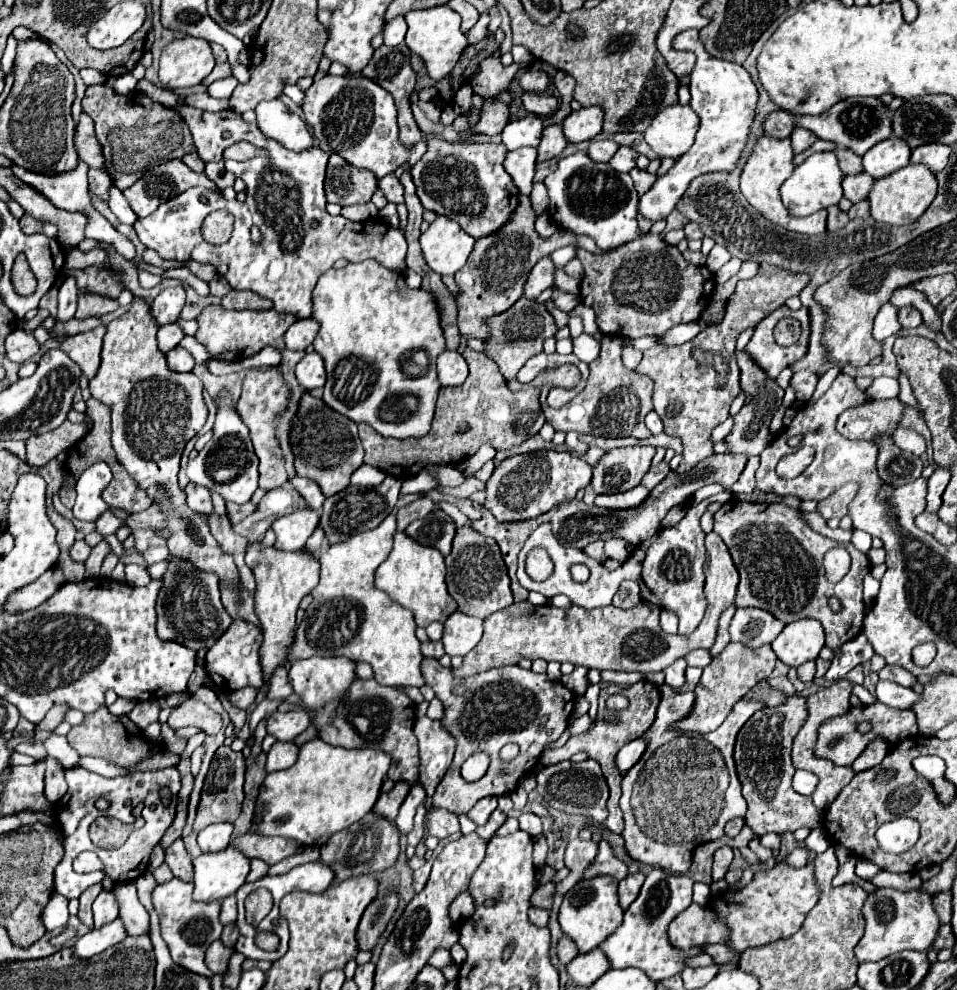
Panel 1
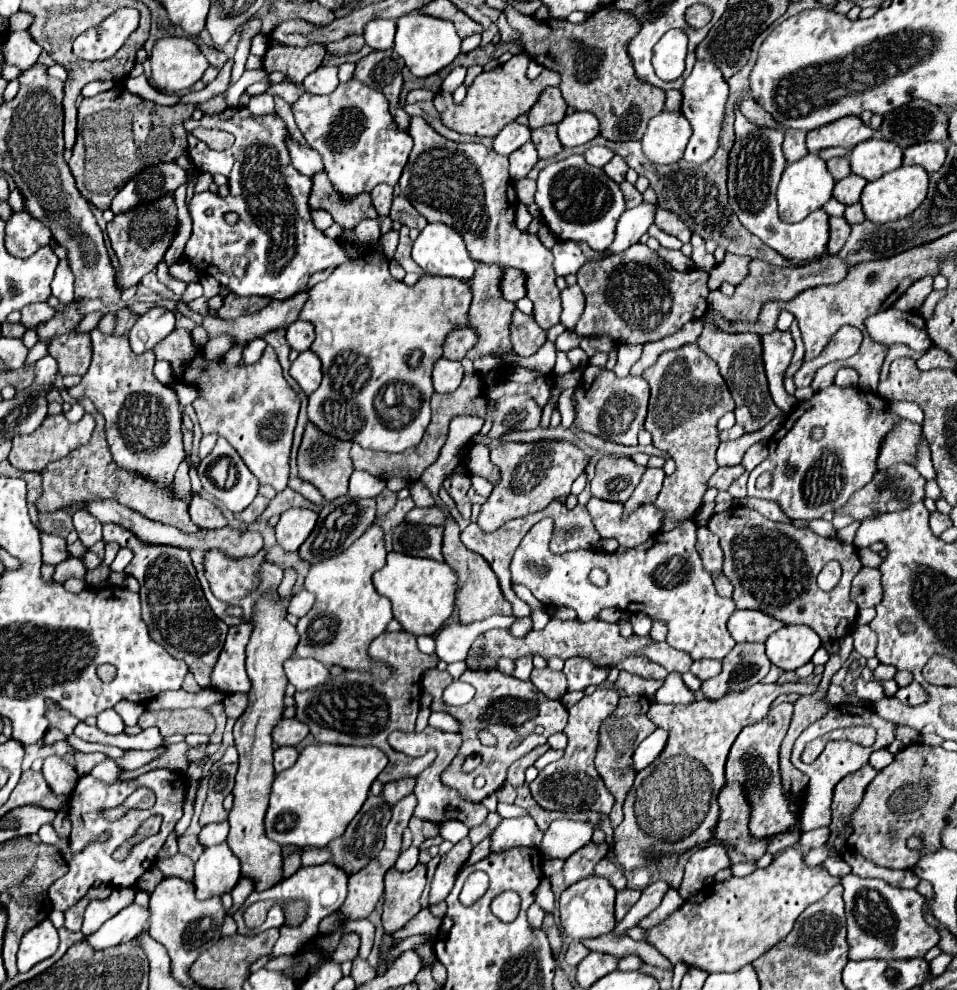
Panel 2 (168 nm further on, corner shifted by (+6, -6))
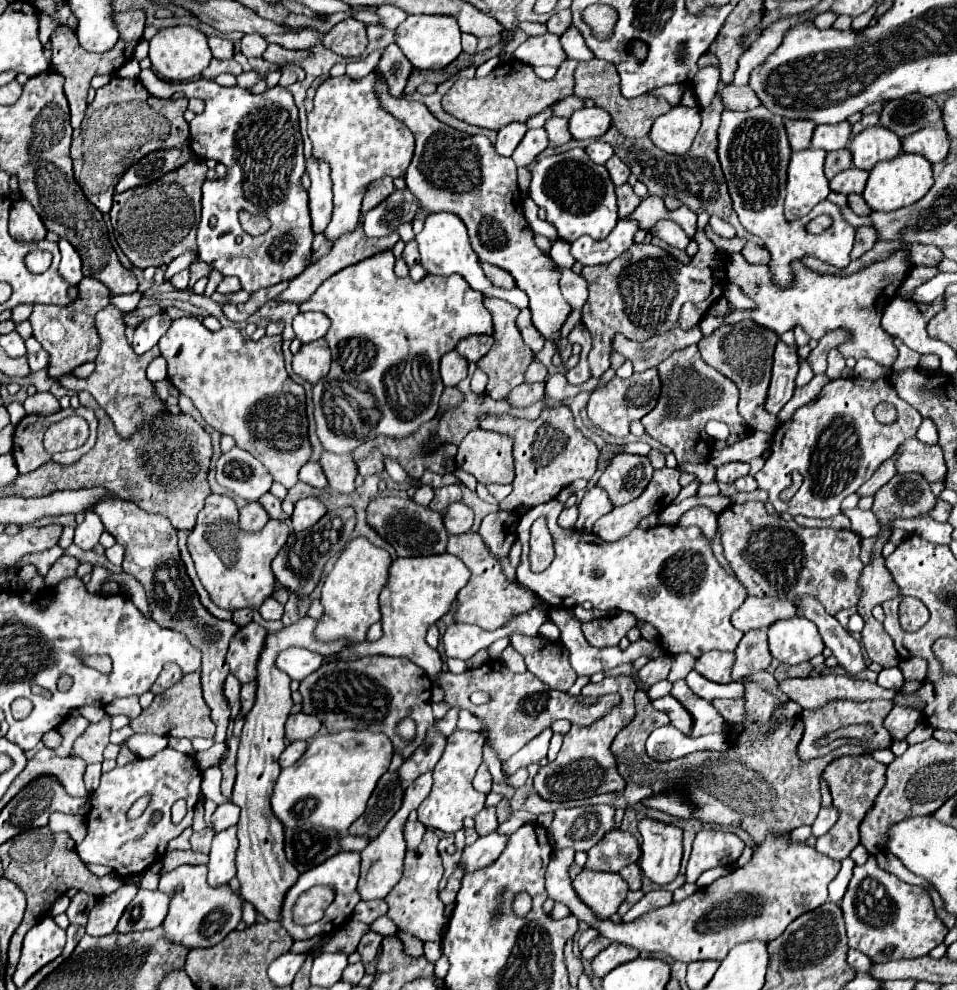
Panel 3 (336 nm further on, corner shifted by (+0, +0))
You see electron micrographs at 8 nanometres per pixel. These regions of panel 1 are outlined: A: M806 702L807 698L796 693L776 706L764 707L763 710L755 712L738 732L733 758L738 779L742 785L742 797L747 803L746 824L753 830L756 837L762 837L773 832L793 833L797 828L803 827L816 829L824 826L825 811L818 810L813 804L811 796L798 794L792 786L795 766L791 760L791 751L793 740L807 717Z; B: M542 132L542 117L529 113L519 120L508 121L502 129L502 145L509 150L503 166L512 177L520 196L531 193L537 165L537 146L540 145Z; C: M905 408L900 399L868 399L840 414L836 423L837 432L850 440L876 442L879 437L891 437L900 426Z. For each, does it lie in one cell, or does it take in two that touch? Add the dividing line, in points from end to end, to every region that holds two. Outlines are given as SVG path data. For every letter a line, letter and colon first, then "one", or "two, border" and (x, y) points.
A: one
B: two, border (536, 147), (517, 147), (509, 151)
C: one

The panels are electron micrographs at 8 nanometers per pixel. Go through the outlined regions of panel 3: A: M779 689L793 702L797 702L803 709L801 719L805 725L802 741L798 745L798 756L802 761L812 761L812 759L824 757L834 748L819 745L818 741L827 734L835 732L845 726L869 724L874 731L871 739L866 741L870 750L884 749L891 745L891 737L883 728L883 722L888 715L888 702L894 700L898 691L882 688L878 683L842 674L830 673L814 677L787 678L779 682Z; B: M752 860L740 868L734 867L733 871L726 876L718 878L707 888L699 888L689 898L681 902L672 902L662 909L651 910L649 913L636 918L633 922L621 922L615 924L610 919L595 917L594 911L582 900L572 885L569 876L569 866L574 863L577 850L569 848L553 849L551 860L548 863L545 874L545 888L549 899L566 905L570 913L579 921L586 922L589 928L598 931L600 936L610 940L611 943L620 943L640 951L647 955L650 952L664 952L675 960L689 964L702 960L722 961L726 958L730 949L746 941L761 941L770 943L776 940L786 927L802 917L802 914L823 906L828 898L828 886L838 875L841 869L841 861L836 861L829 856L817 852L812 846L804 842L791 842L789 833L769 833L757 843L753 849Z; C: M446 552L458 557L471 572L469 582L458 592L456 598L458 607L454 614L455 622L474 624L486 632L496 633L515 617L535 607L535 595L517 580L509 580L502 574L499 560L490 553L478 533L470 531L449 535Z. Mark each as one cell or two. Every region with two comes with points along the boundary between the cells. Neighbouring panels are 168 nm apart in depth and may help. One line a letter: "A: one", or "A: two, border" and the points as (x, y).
A: two, border (885, 700), (883, 698), (860, 700), (833, 699), (817, 708), (803, 709)
B: one
C: one

